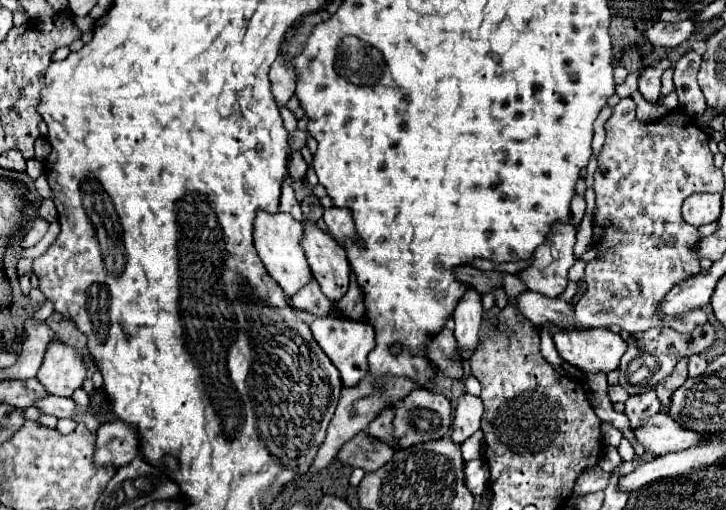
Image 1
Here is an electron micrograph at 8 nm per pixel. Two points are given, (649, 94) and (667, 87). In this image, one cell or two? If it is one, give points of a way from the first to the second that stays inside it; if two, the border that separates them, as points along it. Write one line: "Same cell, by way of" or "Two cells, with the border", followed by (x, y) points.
Two cells, with the border (660, 97), (661, 77), (667, 69), (673, 67)

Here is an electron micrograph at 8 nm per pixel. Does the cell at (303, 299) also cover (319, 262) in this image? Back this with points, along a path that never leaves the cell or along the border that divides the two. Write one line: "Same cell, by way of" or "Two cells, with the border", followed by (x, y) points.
Two cells, with the border (313, 278), (316, 278), (317, 284), (320, 284), (321, 292), (324, 292), (324, 295), (330, 301), (333, 302)

